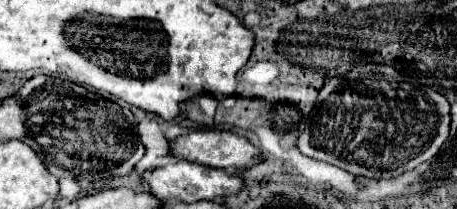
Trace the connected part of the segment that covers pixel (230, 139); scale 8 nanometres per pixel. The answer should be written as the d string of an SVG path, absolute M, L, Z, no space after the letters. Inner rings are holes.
M194 130L190 134L168 140L168 154L178 160L190 160L204 166L216 166L216 168L248 168L262 160L260 150L252 146L246 138L224 130Z

